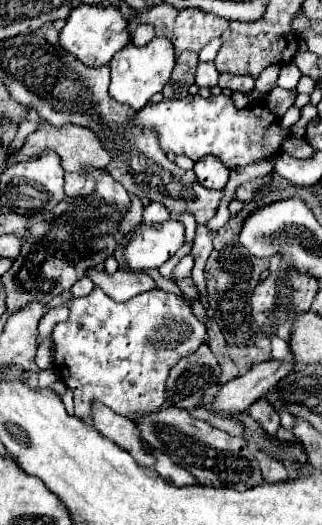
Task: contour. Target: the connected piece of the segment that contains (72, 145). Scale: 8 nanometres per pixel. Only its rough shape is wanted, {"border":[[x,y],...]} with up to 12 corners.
{"border":[[40,125],[16,161],[56,151],[66,173],[104,169],[112,155],[94,131]]}

